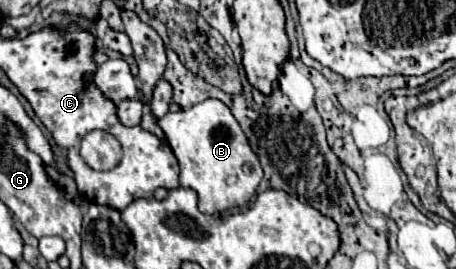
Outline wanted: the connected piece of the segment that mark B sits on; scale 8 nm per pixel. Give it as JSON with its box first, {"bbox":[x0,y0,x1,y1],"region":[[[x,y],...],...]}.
{"bbox":[159,99,263,215],"region":[[[205,99],[191,109],[181,109],[177,113],[169,111],[159,119],[159,125],[179,161],[179,185],[199,195],[199,211],[215,215],[231,207],[243,207],[253,199],[263,179],[263,169],[239,121],[223,101]]]}

